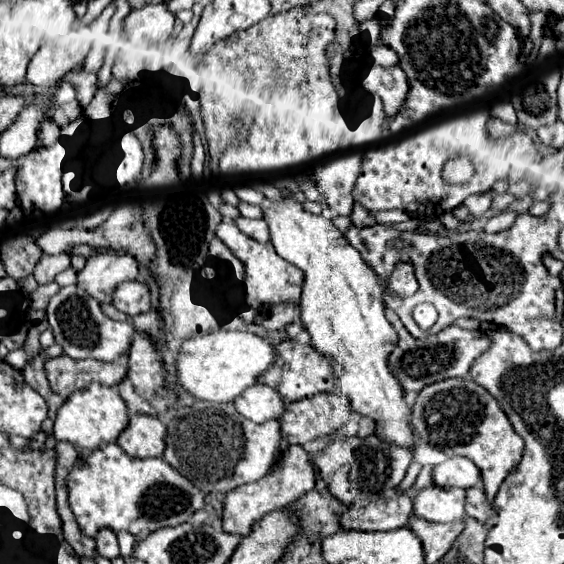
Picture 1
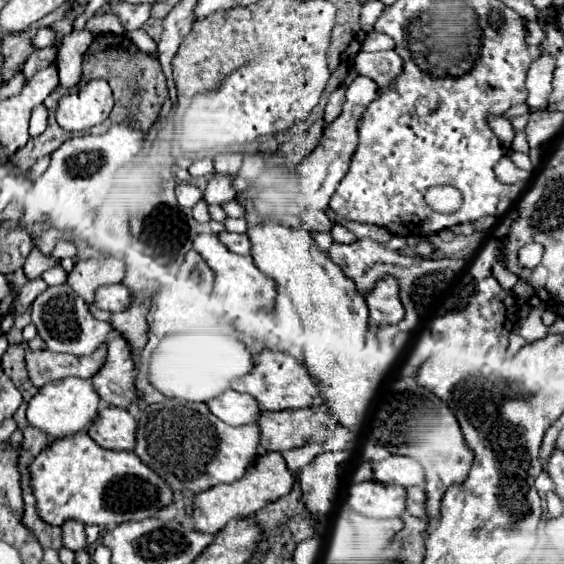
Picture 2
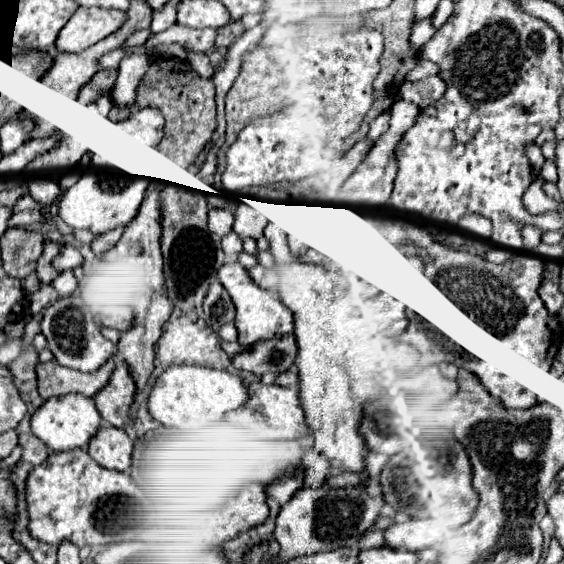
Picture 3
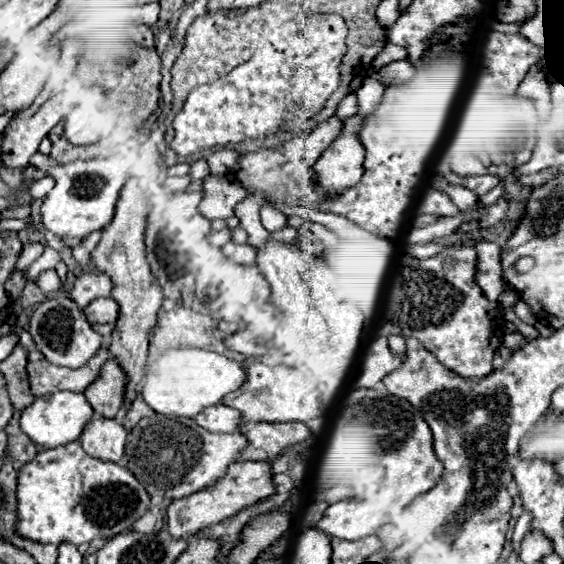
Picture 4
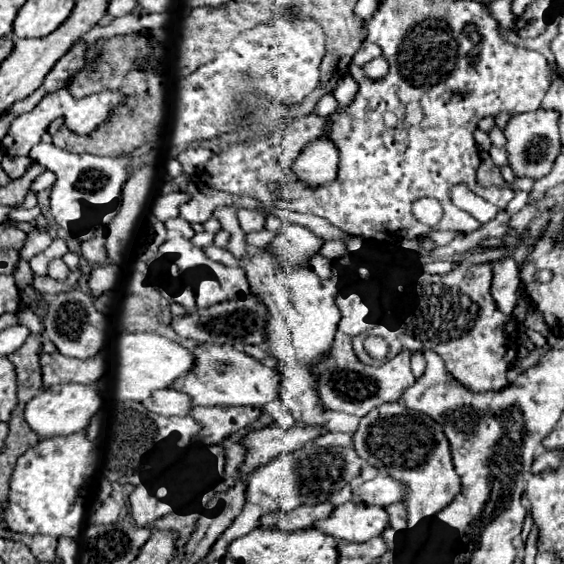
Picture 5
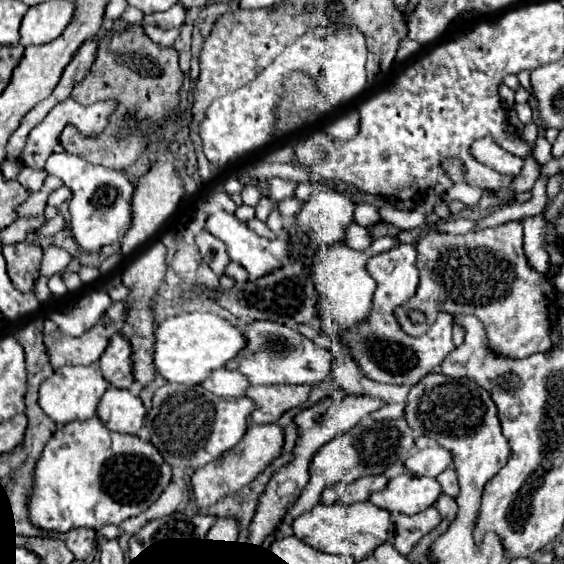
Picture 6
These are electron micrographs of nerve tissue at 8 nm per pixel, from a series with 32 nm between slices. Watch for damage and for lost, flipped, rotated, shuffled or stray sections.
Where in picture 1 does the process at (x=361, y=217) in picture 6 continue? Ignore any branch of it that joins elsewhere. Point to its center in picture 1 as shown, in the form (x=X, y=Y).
(x=362, y=218)

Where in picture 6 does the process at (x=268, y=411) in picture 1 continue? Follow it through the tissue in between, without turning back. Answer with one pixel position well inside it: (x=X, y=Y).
(x=224, y=383)

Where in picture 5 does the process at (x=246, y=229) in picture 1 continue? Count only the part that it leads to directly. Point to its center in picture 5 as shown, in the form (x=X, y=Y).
(x=220, y=255)

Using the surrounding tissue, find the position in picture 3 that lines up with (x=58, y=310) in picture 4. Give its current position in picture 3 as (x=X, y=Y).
(x=72, y=310)

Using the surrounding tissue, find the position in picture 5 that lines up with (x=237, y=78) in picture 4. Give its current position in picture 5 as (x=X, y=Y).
(x=202, y=79)

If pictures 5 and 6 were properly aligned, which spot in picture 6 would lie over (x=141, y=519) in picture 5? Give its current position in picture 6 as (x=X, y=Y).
(x=206, y=503)

